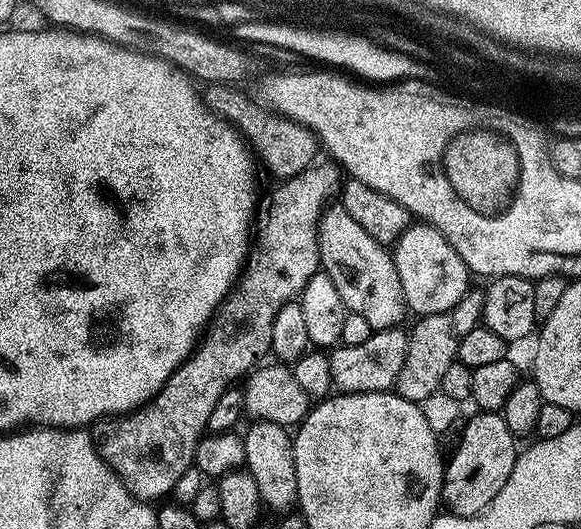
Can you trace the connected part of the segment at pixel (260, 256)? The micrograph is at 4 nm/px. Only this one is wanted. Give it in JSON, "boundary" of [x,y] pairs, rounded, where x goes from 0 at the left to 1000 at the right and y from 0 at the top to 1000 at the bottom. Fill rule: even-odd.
{"boundary":[[[565,301],[554,304],[532,312],[513,331],[487,336],[477,348],[482,352],[456,380],[453,374],[451,393],[444,403],[444,431],[437,440],[437,461],[432,465],[413,529],[372,586],[370,599],[365,601],[330,669],[303,696],[299,709],[293,709],[293,716],[270,739],[269,749],[225,781],[182,788],[157,805],[155,817],[174,868],[196,888],[210,915],[239,947],[269,951],[287,941],[296,930],[299,913],[313,905],[322,887],[332,885],[337,847],[346,826],[358,819],[361,784],[368,779],[375,754],[463,673],[468,656],[465,626],[472,618],[478,588],[504,575],[527,543],[530,529],[552,514],[551,410],[589,355],[589,321],[583,310]]]}

